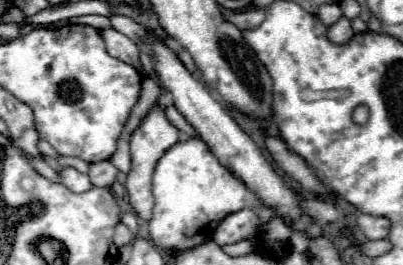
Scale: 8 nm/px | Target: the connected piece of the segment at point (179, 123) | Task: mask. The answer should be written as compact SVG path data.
M169 105L169 107L165 109L165 117L167 117L167 119L169 119L169 121L179 129L179 131L185 131L185 133L189 133L189 135L193 135L193 137L197 135L195 129L185 121L185 117L183 117L183 115L173 107L173 105Z

